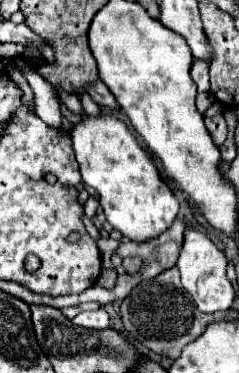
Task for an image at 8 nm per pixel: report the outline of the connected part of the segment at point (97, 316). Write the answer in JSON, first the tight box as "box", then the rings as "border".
{"box":[72,309,108,329],"border":[[[104,309],[98,311],[82,311],[72,319],[74,325],[86,329],[106,329],[108,327],[108,313]]]}

